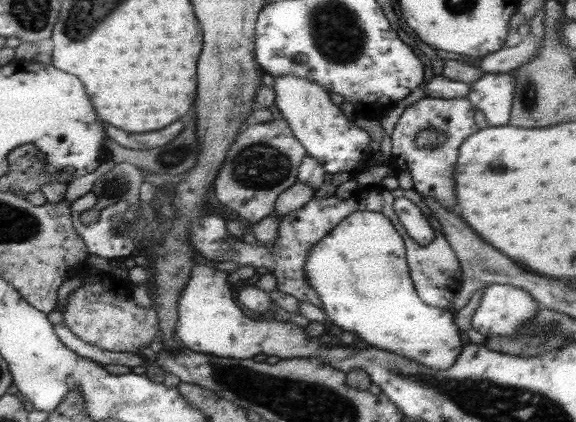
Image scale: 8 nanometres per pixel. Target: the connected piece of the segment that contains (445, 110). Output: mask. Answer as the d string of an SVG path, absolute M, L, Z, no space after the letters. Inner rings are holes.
M422 97L420 100L408 105L402 112L392 131L390 164L397 172L408 171L412 177L414 188L424 197L432 197L444 209L456 207L456 193L454 193L454 165L458 161L458 149L466 137L478 131L474 122L475 107L468 98L430 98ZM426 128L434 128L446 134L446 141L434 149L418 149L416 136Z

